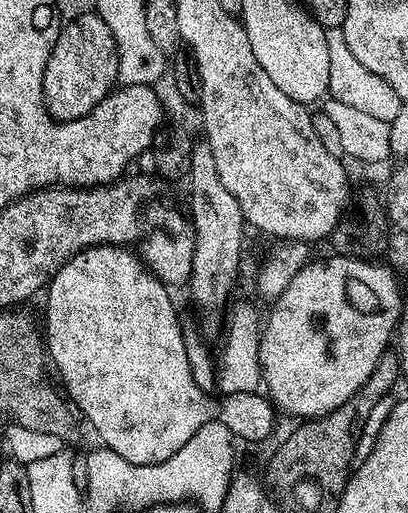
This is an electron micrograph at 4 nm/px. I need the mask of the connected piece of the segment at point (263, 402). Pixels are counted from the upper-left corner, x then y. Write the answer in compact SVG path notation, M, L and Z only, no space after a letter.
M101 244L98 248L84 248L82 252L79 254L75 254L72 256L71 259L68 260L63 267L60 268L60 270L53 276L52 280L49 281L47 285L47 293L49 292L49 297L45 300L45 324L43 320L43 335L45 337L45 347L49 354L49 359L51 361L52 367L55 369L56 375L57 372L59 375L61 375L61 380L63 383L65 383L64 391L67 393L68 399L72 401L72 403L75 405L76 411L80 413L82 417L83 415L86 416L87 419L89 419L89 424L91 427L94 428L95 431L97 431L97 436L102 445L106 448L110 448L111 451L116 452L116 454L119 454L120 457L127 459L128 462L133 462L137 464L153 464L153 463L163 463L167 459L171 458L173 454L175 454L177 451L182 450L183 446L187 444L188 441L190 441L191 436L195 434L197 430L201 426L205 424L205 422L209 421L217 421L226 428L229 428L230 432L233 434L233 436L236 439L239 439L240 441L247 440L249 442L259 442L263 439L265 439L273 430L273 426L275 424L275 418L277 418L277 412L276 409L273 406L273 403L266 395L263 395L262 393L256 392L240 392L239 394L231 394L231 395L222 395L219 397L221 400L215 398L213 395L205 392L201 393L200 386L197 385L197 380L193 375L195 375L195 369L192 367L192 365L189 364L188 360L188 354L187 350L184 346L184 340L186 338L186 333L184 331L181 332L181 324L179 321L177 321L177 308L175 305L173 305L173 300L171 297L169 297L170 289L166 287L166 285L162 284L160 280L157 279L156 276L153 275L152 272L149 271L148 268L145 267L140 255L136 251L130 250L128 247L125 246L114 246L112 244Z

